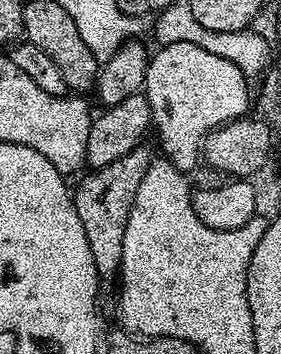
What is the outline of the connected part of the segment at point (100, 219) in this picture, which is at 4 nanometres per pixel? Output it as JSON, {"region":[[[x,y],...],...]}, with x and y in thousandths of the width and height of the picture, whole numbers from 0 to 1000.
{"region":[[[505,404],[477,427],[406,449],[391,472],[302,486],[263,523],[256,571],[292,619],[292,653],[306,653],[306,686],[320,686],[320,720],[335,720],[335,754],[359,788],[409,785],[434,743],[434,664],[448,664],[448,619],[463,619],[463,585],[491,540],[491,517],[541,469],[548,435]]]}

